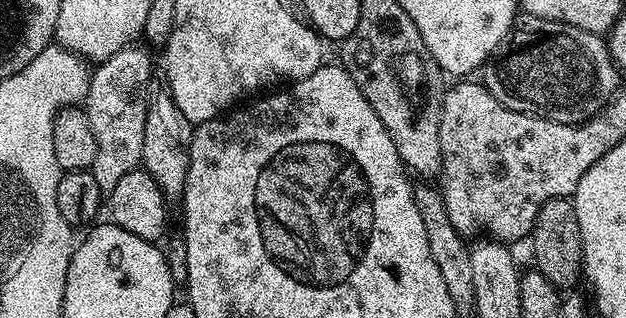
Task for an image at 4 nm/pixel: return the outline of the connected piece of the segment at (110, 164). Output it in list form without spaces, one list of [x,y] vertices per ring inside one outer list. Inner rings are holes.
[[[140,45],[126,46],[105,59],[91,72],[88,80],[86,110],[98,145],[90,170],[102,193],[112,192],[114,185],[118,185],[126,173],[141,166],[142,133],[146,129],[148,112],[148,81],[154,68],[151,57],[147,55],[149,52],[143,46],[136,46]]]

